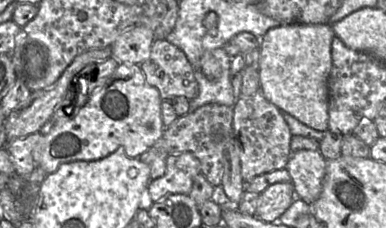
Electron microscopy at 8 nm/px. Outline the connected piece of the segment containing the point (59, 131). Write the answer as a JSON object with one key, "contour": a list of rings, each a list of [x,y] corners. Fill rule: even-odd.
{"contour":[[[119,64],[113,75],[93,92],[75,116],[58,118],[50,122],[43,132],[44,137],[33,151],[36,167],[42,168],[47,174],[52,174],[64,163],[100,160],[120,146],[124,147],[128,157],[138,158],[163,136],[165,126],[162,121],[161,103],[162,98],[158,89],[147,83],[138,64]]]}

